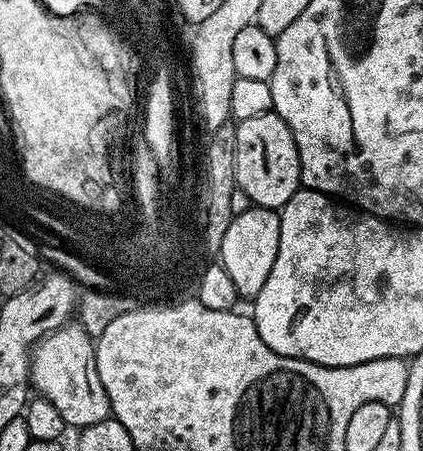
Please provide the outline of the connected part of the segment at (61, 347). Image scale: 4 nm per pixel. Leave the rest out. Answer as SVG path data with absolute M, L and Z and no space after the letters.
M64 325L43 336L35 344L31 353L31 369L29 383L36 396L48 399L61 413L64 424L68 428L82 429L89 425L97 425L97 421L105 421L111 415L109 397L101 385L101 377L97 377L95 364L95 345L93 339L79 325Z

